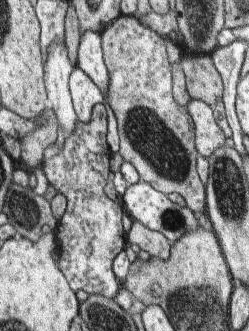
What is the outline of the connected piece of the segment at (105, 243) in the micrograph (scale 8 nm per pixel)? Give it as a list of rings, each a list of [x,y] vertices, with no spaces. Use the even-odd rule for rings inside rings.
[[[98,104],[92,111],[92,121],[87,124],[79,122],[73,135],[67,135],[63,149],[54,144],[45,151],[41,168],[58,193],[66,198],[66,211],[58,225],[53,229],[59,247],[59,263],[61,272],[67,277],[72,291],[84,292],[87,295],[103,295],[108,299],[115,299],[121,283],[111,271],[111,263],[115,257],[125,250],[126,232],[122,225],[124,209],[105,195],[105,185],[109,175],[109,145],[107,145],[107,109],[105,105]]]

